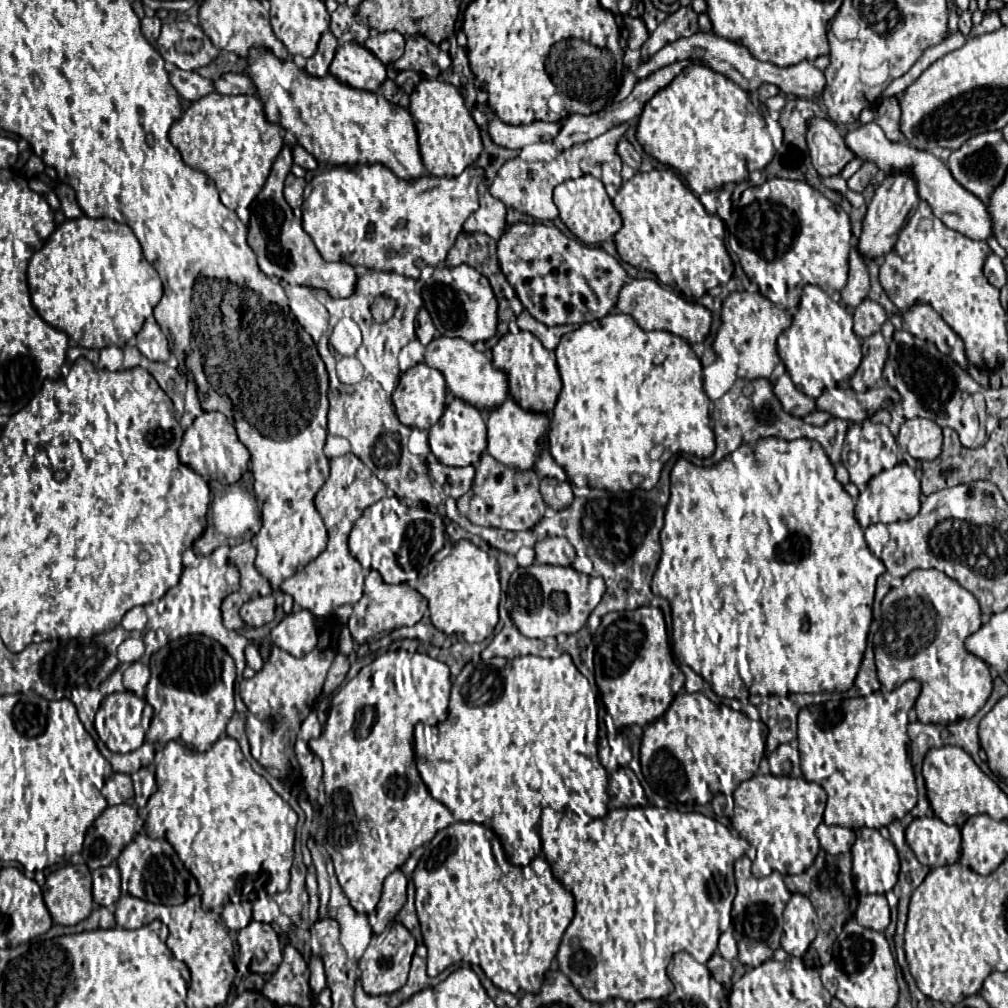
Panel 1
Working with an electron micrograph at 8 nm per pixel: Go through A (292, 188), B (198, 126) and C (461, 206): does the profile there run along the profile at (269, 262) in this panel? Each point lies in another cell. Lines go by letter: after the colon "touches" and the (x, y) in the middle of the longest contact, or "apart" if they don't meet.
A: touches (283, 191)
B: touches (266, 177)
C: touches (328, 260)

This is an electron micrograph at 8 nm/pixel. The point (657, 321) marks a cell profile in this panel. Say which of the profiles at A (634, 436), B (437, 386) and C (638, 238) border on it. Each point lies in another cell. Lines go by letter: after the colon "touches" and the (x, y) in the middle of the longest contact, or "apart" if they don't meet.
A: touches (654, 329)
B: apart
C: touches (672, 288)

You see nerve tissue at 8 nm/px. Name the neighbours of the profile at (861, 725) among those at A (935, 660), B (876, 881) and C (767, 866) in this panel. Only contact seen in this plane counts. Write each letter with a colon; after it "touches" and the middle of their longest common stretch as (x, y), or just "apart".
A: touches (904, 682)
B: touches (867, 827)
C: touches (823, 789)

